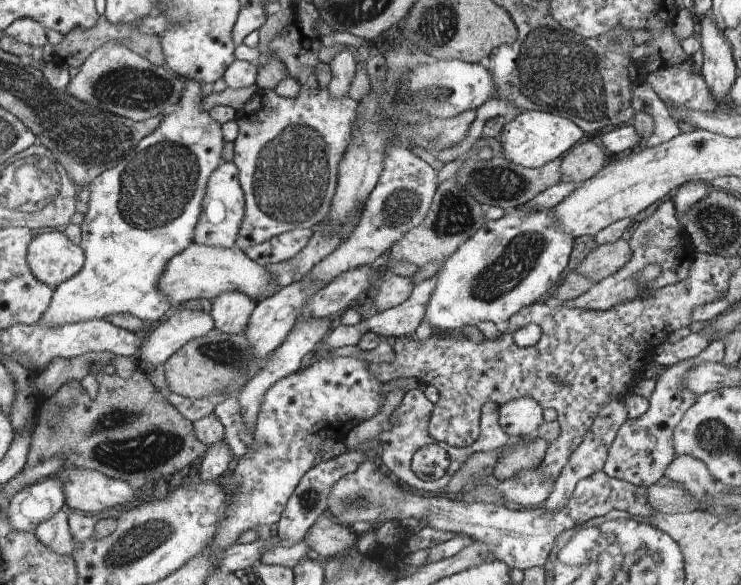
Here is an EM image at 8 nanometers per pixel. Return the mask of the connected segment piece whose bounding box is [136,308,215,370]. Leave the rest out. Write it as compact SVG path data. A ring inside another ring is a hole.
M190 309L174 312L145 338L136 361L145 370L164 364L174 352L190 340L206 336L215 329L210 313Z

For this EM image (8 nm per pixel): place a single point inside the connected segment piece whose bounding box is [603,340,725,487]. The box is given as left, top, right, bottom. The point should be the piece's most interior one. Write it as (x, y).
(643, 448)

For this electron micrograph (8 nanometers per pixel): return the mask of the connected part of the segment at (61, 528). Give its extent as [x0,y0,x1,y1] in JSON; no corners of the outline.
[36,511,76,556]

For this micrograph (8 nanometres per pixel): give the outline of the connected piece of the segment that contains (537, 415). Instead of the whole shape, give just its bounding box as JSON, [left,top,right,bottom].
[500,398,544,439]

